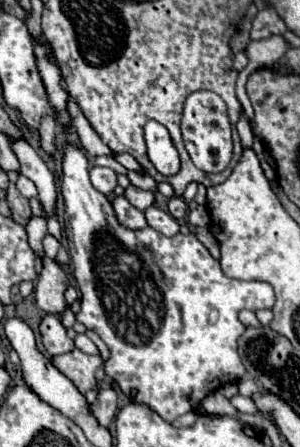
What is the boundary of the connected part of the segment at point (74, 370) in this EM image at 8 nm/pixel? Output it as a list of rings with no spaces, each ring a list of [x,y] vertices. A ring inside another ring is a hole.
[[[71,350],[59,356],[51,358],[53,366],[65,374],[81,394],[87,394],[89,390],[97,388],[97,380],[95,380],[95,370],[103,364],[103,358],[99,354],[89,356],[81,350]]]

